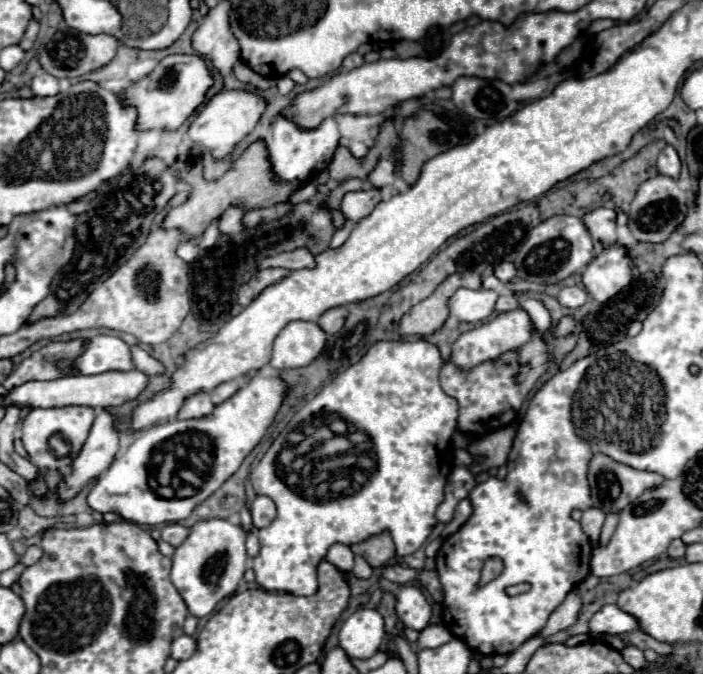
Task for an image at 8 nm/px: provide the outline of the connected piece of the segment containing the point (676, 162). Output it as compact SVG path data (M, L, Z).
M665 146L659 154L659 160L657 160L657 168L661 174L665 176L671 176L671 178L679 178L679 172L681 172L681 160L677 156L677 150L673 146Z

